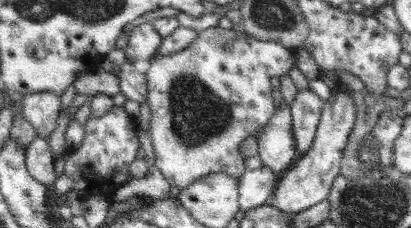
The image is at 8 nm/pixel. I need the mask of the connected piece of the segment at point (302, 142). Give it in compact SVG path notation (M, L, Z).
M310 89L297 90L288 104L291 117L291 132L295 141L296 155L306 153L312 143L318 125L321 101Z

